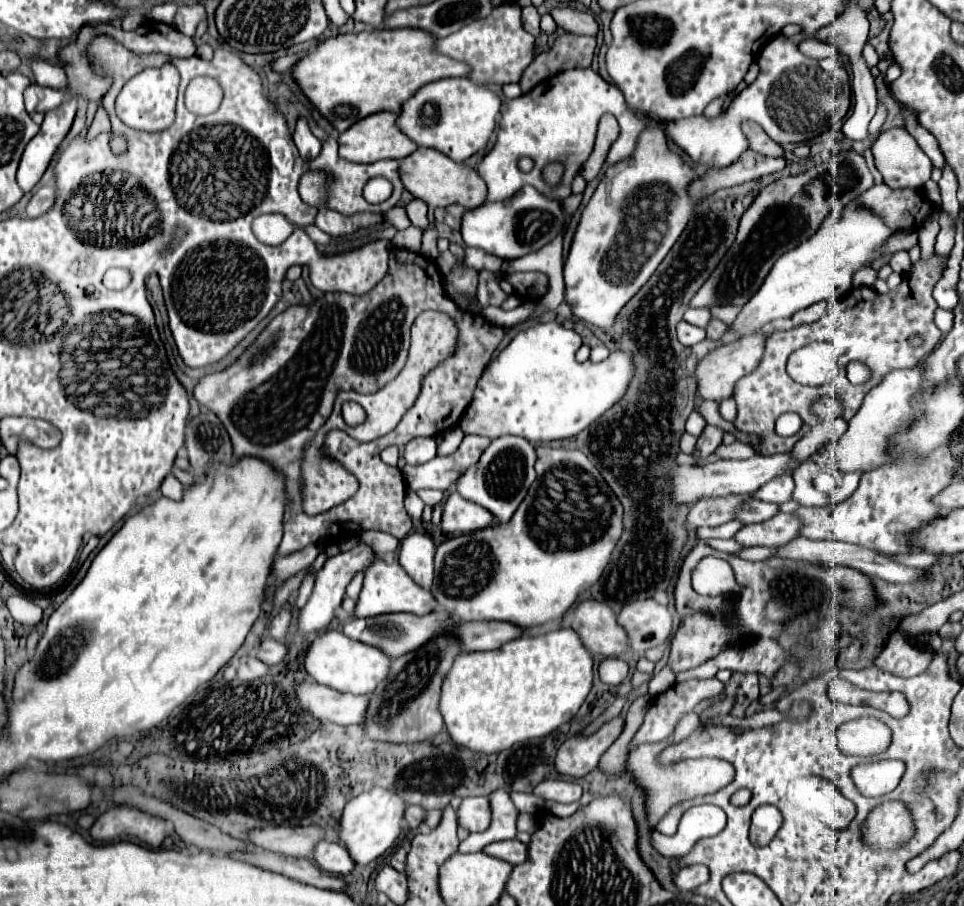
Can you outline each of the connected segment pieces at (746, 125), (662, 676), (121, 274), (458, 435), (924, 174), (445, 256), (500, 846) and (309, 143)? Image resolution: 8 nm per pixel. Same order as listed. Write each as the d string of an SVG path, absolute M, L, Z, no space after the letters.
M742 122L742 132L748 138L748 148L760 154L768 154L768 156L782 156L784 150L780 148L780 144L776 144L758 124L754 122Z
M665 666L659 673L655 674L648 684L648 691L652 696L657 696L665 692L668 688L676 683L676 676Z
M112 268L112 270L108 270L104 274L102 282L110 290L122 290L122 288L126 288L130 284L130 280L132 280L132 276L130 276L128 270L124 270L124 268Z
M458 426L452 428L452 430L446 430L446 434L444 434L444 442L438 446L438 454L446 456L446 454L456 452L456 448L458 448L460 442L462 442L462 438L464 438L464 434L462 434L462 430L460 430Z
M890 128L890 130L884 130L878 136L878 140L872 144L872 156L876 160L876 168L880 170L884 182L890 188L922 188L930 180L932 162L920 150L920 146L908 134L906 128Z
M442 252L438 258L436 258L436 264L440 266L442 274L448 274L452 270L452 266L456 264L456 258L450 254L450 252Z
M516 838L512 840L502 840L502 842L494 842L488 848L482 848L488 856L498 856L510 864L522 864L526 860L526 844L518 842Z
M300 118L298 124L296 124L294 144L296 144L296 148L298 148L298 152L300 152L300 156L302 156L304 160L316 158L316 156L320 154L320 148L322 148L320 140L318 140L316 136L312 136L312 132L308 130L308 124L306 124L304 118Z

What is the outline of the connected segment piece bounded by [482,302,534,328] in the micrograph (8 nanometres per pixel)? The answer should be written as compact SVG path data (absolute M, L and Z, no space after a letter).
M524 302L520 304L518 308L510 310L510 312L504 312L502 308L494 308L494 306L488 306L482 310L482 316L486 320L490 320L492 324L496 326L502 326L502 328L512 328L514 324L522 322L528 318L528 314L534 312L534 302Z

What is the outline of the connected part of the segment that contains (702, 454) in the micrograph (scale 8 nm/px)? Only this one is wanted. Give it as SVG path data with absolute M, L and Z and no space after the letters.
M706 426L704 432L702 432L700 438L698 438L698 444L696 444L692 456L698 458L698 460L710 458L712 452L716 450L716 446L722 442L722 434L724 434L724 432L722 432L720 428L716 428L716 426Z

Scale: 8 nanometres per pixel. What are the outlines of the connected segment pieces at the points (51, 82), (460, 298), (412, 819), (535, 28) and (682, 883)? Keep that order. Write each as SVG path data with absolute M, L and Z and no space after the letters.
M36 60L32 62L32 74L36 78L38 84L42 86L50 86L50 88L66 88L66 74L62 68L52 66L44 60Z
M458 264L458 268L454 268L450 276L446 276L446 292L448 296L454 296L460 308L468 308L468 304L476 294L476 286L478 272L474 272L474 268L464 268Z
M406 806L404 822L406 822L408 828L418 828L422 824L422 818L424 818L422 808L418 808L418 806Z
M534 6L522 8L522 26L526 32L530 32L532 36L540 34L540 14L536 12Z
M694 864L678 870L672 880L678 890L694 890L700 884L704 884L708 878L710 878L710 870L704 864Z

